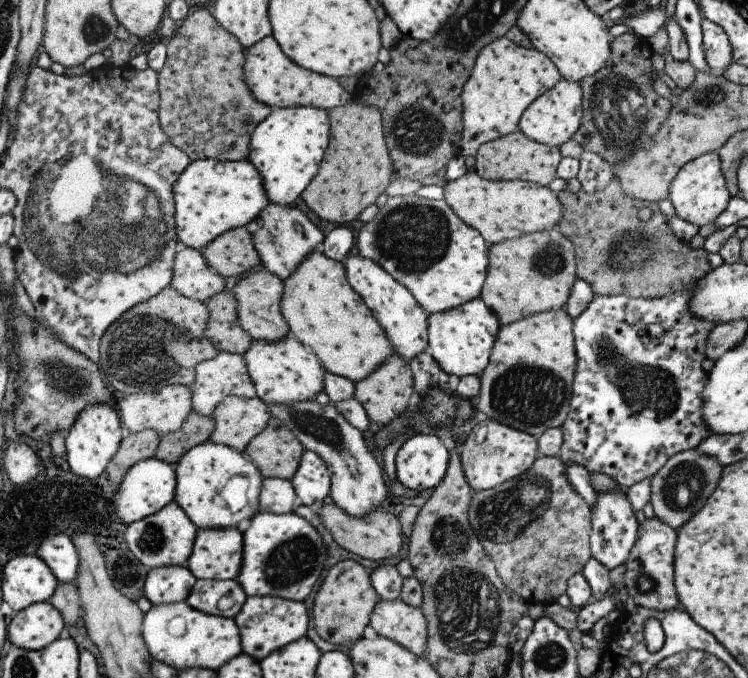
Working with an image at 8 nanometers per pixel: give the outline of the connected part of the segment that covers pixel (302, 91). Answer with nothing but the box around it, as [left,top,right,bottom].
[243,36,352,111]

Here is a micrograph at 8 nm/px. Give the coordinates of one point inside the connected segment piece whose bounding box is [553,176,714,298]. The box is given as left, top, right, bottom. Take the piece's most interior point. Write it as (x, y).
(615, 252)

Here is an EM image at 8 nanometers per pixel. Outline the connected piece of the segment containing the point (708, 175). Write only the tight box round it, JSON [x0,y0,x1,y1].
[667,151,730,227]

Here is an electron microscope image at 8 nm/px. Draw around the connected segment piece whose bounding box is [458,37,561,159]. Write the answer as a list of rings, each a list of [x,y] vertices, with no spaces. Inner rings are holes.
[[[498,37],[484,48],[481,48],[475,58],[475,63],[467,82],[465,82],[463,90],[461,90],[463,130],[460,136],[458,156],[463,159],[468,156],[474,157],[479,146],[482,146],[485,142],[519,131],[519,120],[521,120],[521,114],[525,112],[525,108],[543,92],[547,92],[547,90],[555,86],[560,79],[561,76],[557,68],[551,63],[546,54],[534,50],[533,47],[531,49],[520,48],[513,42],[509,42],[507,38]]]

